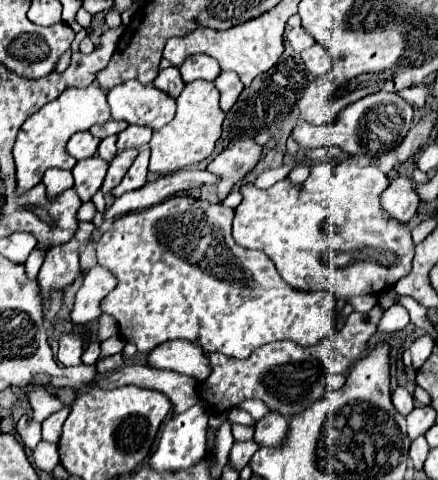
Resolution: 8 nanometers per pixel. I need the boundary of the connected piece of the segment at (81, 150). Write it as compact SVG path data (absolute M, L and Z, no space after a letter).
M81 131L81 133L73 135L67 143L69 155L73 155L77 161L93 157L97 153L97 147L99 147L99 139L93 137L89 131Z

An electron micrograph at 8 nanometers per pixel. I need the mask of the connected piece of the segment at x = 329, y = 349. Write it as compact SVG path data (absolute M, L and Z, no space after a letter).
M375 305L369 313L351 313L345 325L325 341L313 347L303 347L293 341L275 341L255 349L249 359L225 357L223 353L209 353L211 375L197 385L199 395L207 401L211 413L223 413L245 399L261 399L271 411L291 417L307 409L313 401L325 395L329 373L347 373L349 367L367 351L369 337L377 331L383 311Z

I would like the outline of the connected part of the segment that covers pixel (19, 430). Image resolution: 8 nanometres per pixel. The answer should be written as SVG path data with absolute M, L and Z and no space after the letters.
M21 417L15 423L15 433L25 449L35 449L35 445L41 441L41 425L31 417Z

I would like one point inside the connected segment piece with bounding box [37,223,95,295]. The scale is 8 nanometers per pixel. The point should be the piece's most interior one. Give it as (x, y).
(61, 266)

